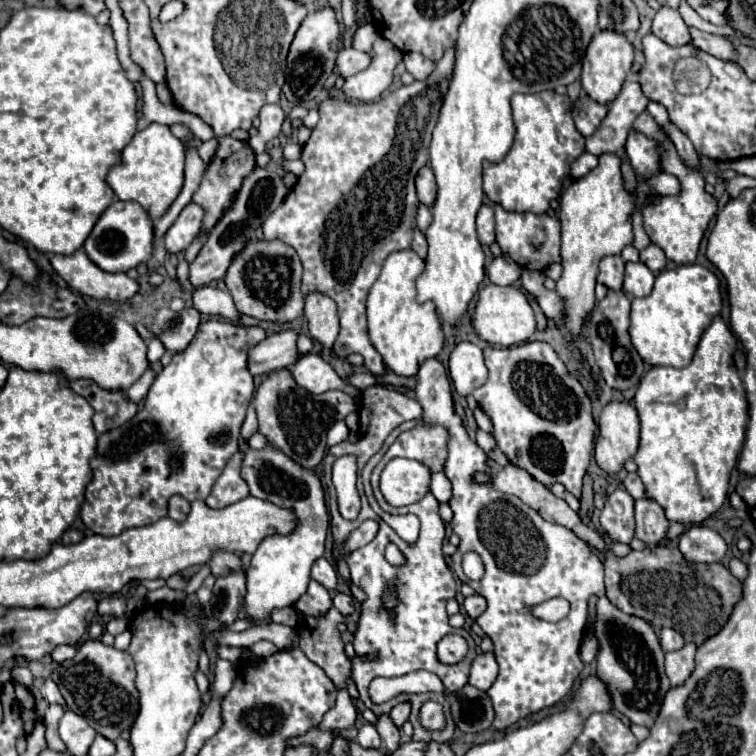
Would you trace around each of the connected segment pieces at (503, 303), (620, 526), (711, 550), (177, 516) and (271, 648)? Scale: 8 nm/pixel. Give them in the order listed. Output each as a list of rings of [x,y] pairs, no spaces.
[[[488,284],[478,294],[478,304],[476,304],[476,314],[474,314],[474,328],[476,328],[478,336],[486,342],[500,344],[500,346],[520,344],[520,342],[526,342],[536,332],[534,310],[530,308],[528,298],[524,296],[522,290],[518,290],[514,286]]]
[[[622,488],[608,494],[600,514],[600,524],[612,540],[630,544],[634,538],[634,498]]]
[[[690,526],[680,536],[680,552],[690,562],[720,562],[726,554],[726,542],[706,526]]]
[[[172,496],[170,506],[168,506],[168,516],[176,522],[184,522],[184,518],[190,514],[190,504],[182,496]]]
[[[260,640],[260,642],[256,642],[256,644],[252,646],[252,650],[254,650],[260,658],[268,658],[268,656],[272,656],[278,648],[276,648],[272,642],[268,642],[268,640]]]

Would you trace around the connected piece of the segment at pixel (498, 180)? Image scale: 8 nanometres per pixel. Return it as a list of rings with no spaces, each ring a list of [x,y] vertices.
[[[554,90],[512,96],[512,112],[514,112],[514,124],[516,124],[514,144],[510,152],[504,156],[504,160],[496,164],[484,162],[484,192],[492,202],[498,202],[506,210],[514,210],[514,212],[544,214],[550,206],[550,200],[560,196],[562,186],[568,180],[572,162],[584,152],[584,136],[576,130],[570,108],[572,108],[570,98]]]

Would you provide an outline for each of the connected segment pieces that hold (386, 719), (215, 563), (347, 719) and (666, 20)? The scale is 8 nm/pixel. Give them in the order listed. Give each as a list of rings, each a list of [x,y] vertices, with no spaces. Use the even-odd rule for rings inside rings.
[[[378,714],[376,716],[376,730],[378,730],[380,738],[382,738],[382,752],[384,754],[388,754],[388,752],[398,748],[398,744],[400,744],[400,730],[392,722],[390,714]]]
[[[214,550],[212,558],[208,560],[208,566],[212,570],[214,576],[224,576],[230,570],[240,570],[242,562],[234,552],[226,552],[226,550]]]
[[[340,690],[338,692],[338,700],[336,700],[336,706],[330,708],[326,714],[324,714],[324,720],[320,724],[322,730],[332,730],[332,732],[340,732],[340,730],[346,730],[346,728],[352,728],[354,722],[358,718],[358,708],[354,706],[350,694],[346,690]]]
[[[660,8],[652,20],[652,34],[656,34],[662,42],[668,42],[668,46],[684,46],[690,42],[688,26],[684,24],[678,10],[672,8]]]

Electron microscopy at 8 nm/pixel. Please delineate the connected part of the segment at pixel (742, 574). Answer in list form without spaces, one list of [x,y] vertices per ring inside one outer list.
[[[735,557],[730,560],[728,569],[731,574],[734,577],[738,578],[738,580],[740,581],[744,581],[746,579],[746,576],[748,575],[746,564],[742,560]]]

